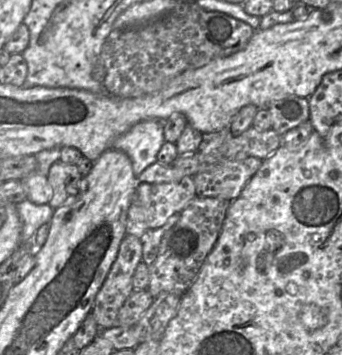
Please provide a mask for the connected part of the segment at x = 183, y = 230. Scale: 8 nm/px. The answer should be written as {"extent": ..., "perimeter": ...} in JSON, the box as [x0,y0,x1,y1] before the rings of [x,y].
{"extent":[147,197,230,298],"perimeter":[[[195,197],[182,210],[177,223],[164,233],[158,256],[149,266],[147,290],[153,298],[162,292],[183,296],[189,289],[219,237],[230,203],[222,198]]]}

